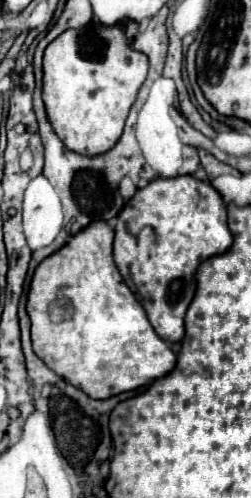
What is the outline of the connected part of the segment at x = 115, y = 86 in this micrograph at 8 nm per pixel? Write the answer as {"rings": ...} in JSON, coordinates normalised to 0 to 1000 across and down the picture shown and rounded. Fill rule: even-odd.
{"rings":[[[355,48],[331,60],[267,60],[219,76],[187,92],[171,116],[171,205],[187,217],[187,237],[243,285],[323,313],[394,313],[434,305],[474,285],[514,217],[530,213],[538,193],[578,165],[586,137],[586,112],[522,96],[490,48],[442,56],[402,52],[394,60],[378,48]]]}

